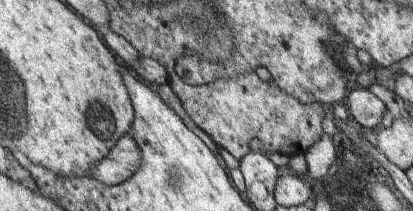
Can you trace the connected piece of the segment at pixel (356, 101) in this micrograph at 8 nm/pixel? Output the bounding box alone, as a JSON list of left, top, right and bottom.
[344,88,386,128]

